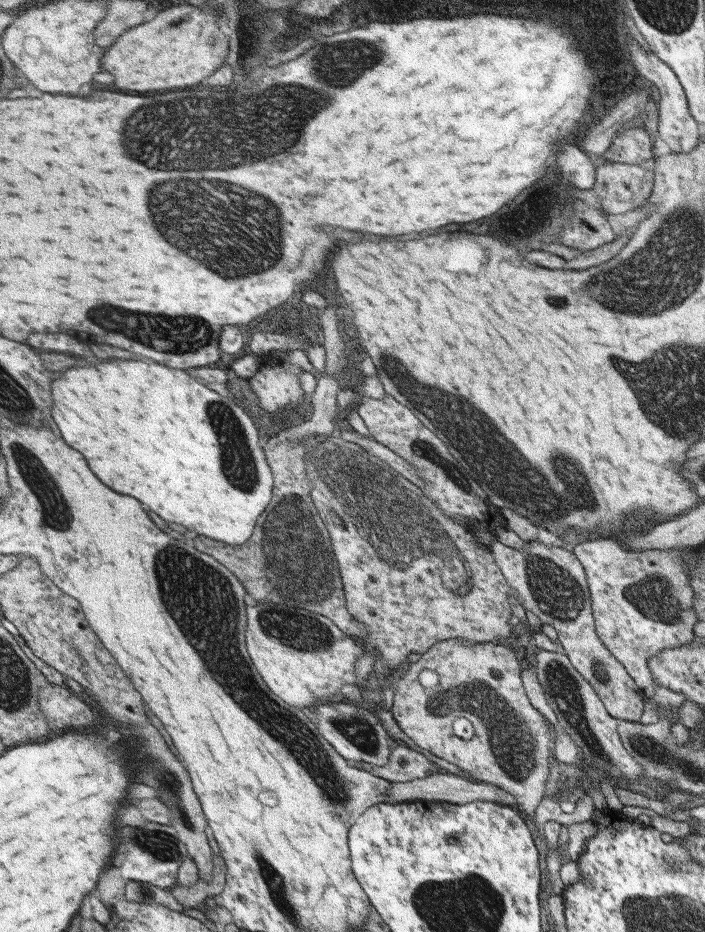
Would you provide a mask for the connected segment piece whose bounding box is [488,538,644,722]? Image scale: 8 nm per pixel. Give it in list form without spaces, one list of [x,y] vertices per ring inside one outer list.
[[[536,538],[522,548],[503,546],[498,541],[488,546],[500,574],[509,589],[517,592],[523,609],[531,611],[541,625],[553,627],[571,666],[603,702],[605,710],[613,718],[637,722],[643,711],[643,692],[596,634],[591,612],[592,599],[585,583],[584,568],[576,556],[564,550],[563,546],[541,544]]]

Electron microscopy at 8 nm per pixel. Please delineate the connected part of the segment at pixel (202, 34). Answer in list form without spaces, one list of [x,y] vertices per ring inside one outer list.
[[[190,4],[175,5],[158,11],[152,21],[127,29],[125,34],[113,44],[103,56],[103,68],[115,76],[119,88],[149,92],[149,90],[173,90],[187,88],[203,82],[203,78],[211,76],[229,54],[229,40],[223,30],[217,26],[218,20],[213,20],[213,13],[207,13],[198,6]]]

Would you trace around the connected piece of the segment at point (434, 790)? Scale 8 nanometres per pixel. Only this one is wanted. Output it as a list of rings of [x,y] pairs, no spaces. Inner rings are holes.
[[[451,769],[443,774],[431,773],[429,775],[425,775],[423,778],[417,778],[407,782],[389,782],[389,787],[387,787],[387,799],[385,799],[385,803],[393,804],[405,801],[414,801],[417,799],[448,802],[458,805],[471,801],[487,801],[501,802],[502,805],[513,805],[515,808],[518,806],[517,800],[515,800],[509,792],[505,792],[505,790],[501,790],[495,785],[469,781],[465,779],[465,776],[455,774]]]

